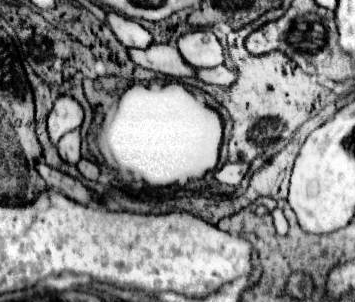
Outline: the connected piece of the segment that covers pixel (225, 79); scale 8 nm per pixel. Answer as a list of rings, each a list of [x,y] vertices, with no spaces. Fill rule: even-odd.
[[[220,65],[218,69],[210,69],[210,71],[206,71],[206,69],[196,69],[196,71],[200,73],[200,77],[198,77],[200,81],[210,83],[210,85],[218,85],[218,87],[232,87],[238,79],[236,73],[224,65]]]

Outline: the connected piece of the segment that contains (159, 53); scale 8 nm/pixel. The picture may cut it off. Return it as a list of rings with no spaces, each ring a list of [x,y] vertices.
[[[156,43],[148,49],[128,49],[128,53],[130,53],[130,59],[144,69],[150,69],[174,79],[182,79],[182,77],[196,79],[196,71],[192,69],[192,65],[184,61],[184,57],[174,45]]]

